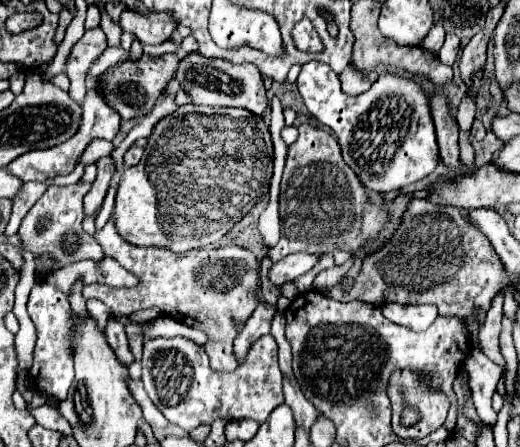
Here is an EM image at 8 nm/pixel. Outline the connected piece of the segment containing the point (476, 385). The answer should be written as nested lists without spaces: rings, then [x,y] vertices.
[[[469,354],[465,358],[465,368],[469,376],[469,390],[471,390],[471,400],[475,404],[475,410],[481,422],[493,428],[493,424],[497,422],[497,412],[491,408],[491,396],[503,374],[503,368],[481,354],[479,356]]]

